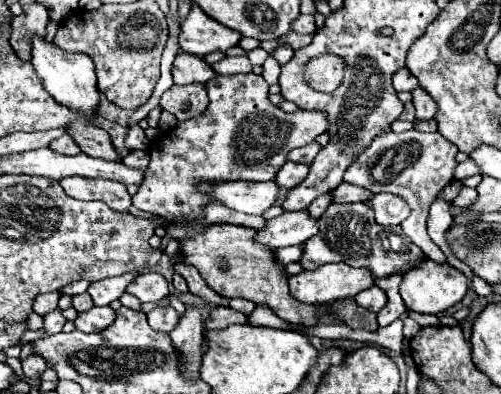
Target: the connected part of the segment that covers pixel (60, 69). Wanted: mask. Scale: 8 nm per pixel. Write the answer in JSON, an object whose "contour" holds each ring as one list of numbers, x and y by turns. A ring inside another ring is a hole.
{"contour":[[33,40,33,66,37,74,41,76,41,82,45,84,45,90,63,106,83,114,93,116,99,108,99,90,95,80,95,68,93,60,83,54,69,54,55,44,49,44,47,40]]}

